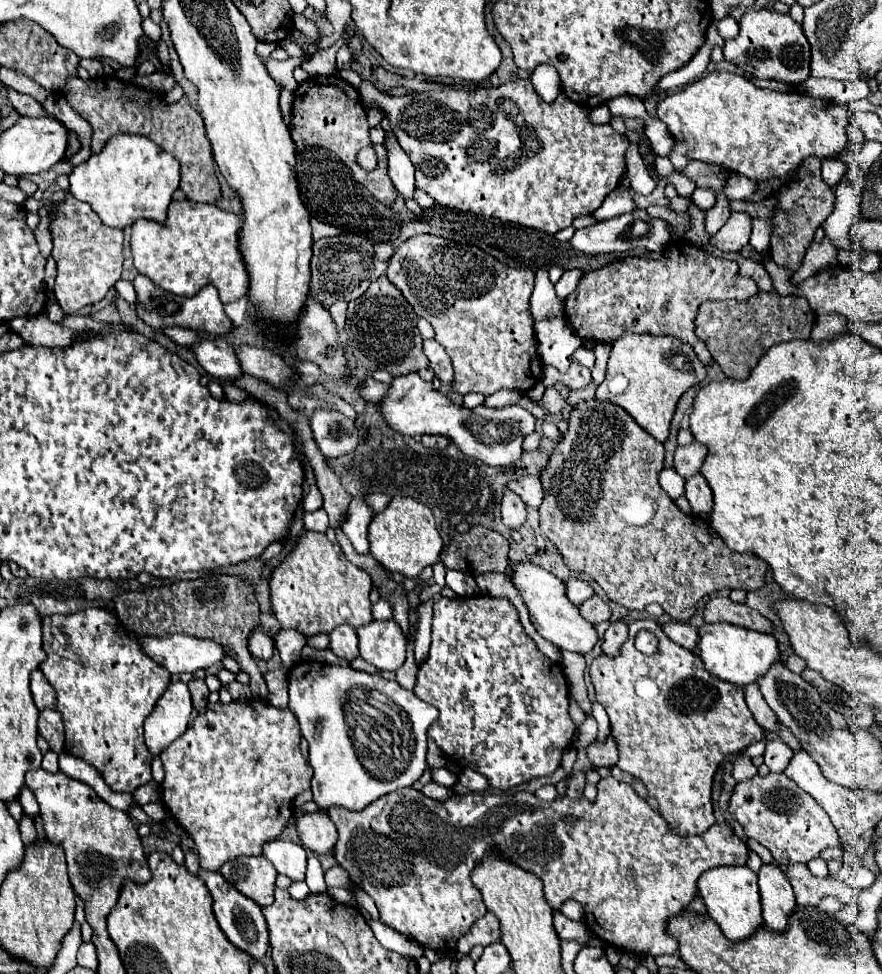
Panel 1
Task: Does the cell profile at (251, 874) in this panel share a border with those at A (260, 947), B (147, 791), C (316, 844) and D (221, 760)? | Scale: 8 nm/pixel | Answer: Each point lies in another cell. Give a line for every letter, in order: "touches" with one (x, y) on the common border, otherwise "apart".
A: touches (238, 890)
B: apart
C: apart
D: touches (238, 857)

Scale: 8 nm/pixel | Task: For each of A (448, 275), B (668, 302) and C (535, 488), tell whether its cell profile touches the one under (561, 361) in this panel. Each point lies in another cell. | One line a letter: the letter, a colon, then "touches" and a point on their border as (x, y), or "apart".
A: touches (537, 344)
B: touches (573, 329)
C: apart

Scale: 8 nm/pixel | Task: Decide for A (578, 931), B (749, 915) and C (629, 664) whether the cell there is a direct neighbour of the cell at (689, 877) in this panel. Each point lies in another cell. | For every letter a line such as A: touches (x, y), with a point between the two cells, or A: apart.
A: touches (587, 926)
B: touches (714, 867)
C: touches (678, 832)

